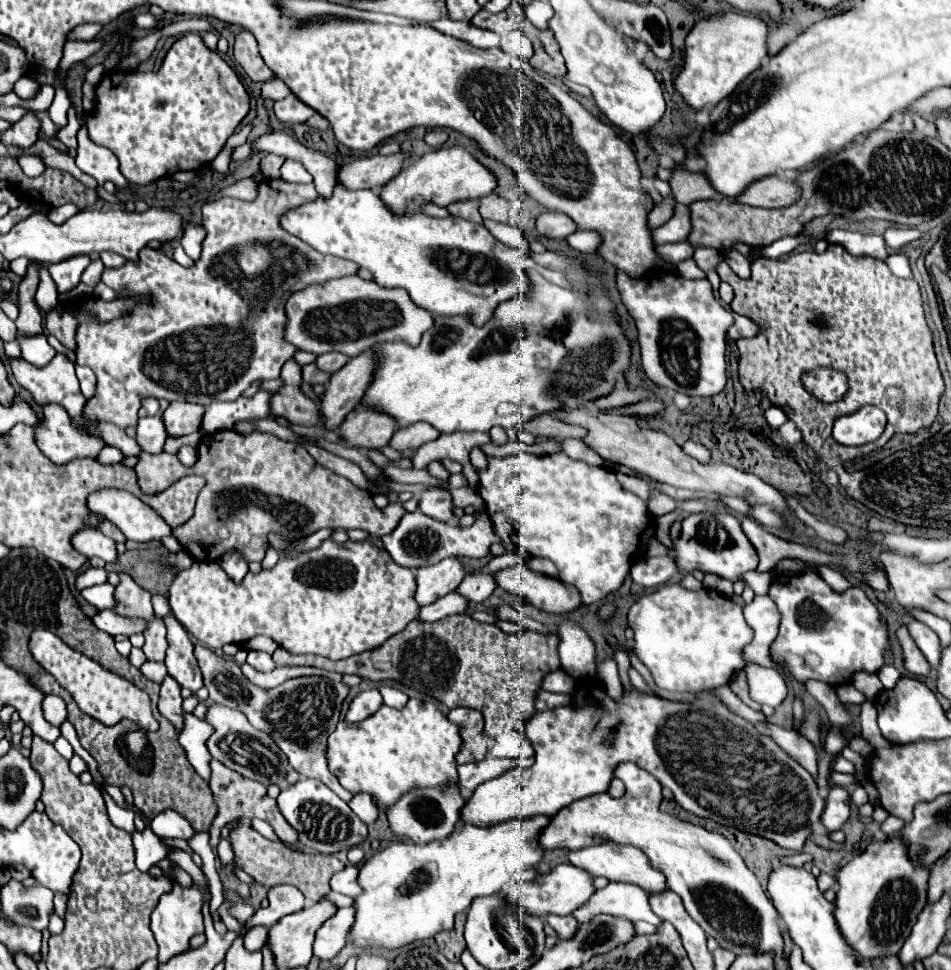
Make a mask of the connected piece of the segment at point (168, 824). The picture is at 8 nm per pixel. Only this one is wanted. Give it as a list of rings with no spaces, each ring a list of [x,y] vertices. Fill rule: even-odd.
[[[171,809],[161,811],[159,815],[153,817],[153,833],[157,837],[179,837],[179,839],[189,839],[195,835],[189,821],[177,817],[177,811]]]

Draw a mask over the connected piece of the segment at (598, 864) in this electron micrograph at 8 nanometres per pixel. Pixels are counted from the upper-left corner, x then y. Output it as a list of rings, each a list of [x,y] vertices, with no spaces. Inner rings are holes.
[[[603,843],[603,845],[595,845],[595,847],[587,847],[587,849],[577,849],[569,853],[569,861],[575,867],[581,867],[585,871],[589,871],[591,875],[601,875],[607,877],[609,881],[617,881],[617,883],[635,883],[637,887],[643,887],[649,895],[659,895],[659,891],[667,889],[667,881],[663,879],[661,871],[655,871],[647,859],[647,855],[643,855],[643,851],[635,849],[635,847],[621,847],[615,843]]]

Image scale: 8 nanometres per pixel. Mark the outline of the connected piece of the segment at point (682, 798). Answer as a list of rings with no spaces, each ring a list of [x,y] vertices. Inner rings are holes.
[[[593,679],[589,683],[579,683],[577,693],[573,693],[573,701],[567,707],[541,711],[533,719],[529,719],[527,737],[535,747],[537,755],[533,767],[509,769],[499,777],[481,783],[473,791],[469,801],[463,805],[461,823],[475,823],[475,827],[491,827],[491,823],[501,823],[507,819],[525,819],[535,815],[553,817],[561,807],[567,807],[575,799],[593,793],[605,793],[609,781],[613,779],[613,769],[621,761],[641,763],[643,769],[651,771],[651,775],[655,775],[661,785],[671,789],[675,801],[683,809],[699,817],[713,819],[721,825],[731,825],[741,831],[767,837],[777,845],[793,851],[801,851],[805,839],[813,829],[813,823],[819,821],[825,807],[825,801],[817,791],[815,779],[807,773],[807,769],[803,769],[769,737],[761,735],[749,721],[731,713],[709,691],[697,693],[695,701],[691,703],[681,703],[659,699],[655,695],[645,695],[633,689],[625,693],[621,703],[615,703],[603,691],[603,685]],[[611,733],[615,733],[615,743],[607,747],[605,739]]]

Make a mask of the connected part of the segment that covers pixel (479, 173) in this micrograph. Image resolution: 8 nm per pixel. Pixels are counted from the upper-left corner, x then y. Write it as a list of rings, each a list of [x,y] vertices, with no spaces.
[[[443,147],[425,153],[407,165],[395,179],[391,179],[391,183],[385,183],[385,187],[379,191],[379,197],[387,209],[395,211],[395,215],[411,215],[421,211],[419,203],[423,203],[423,199],[427,199],[427,203],[433,201],[439,207],[447,207],[457,201],[481,199],[483,195],[489,195],[495,185],[495,177],[463,147]]]

